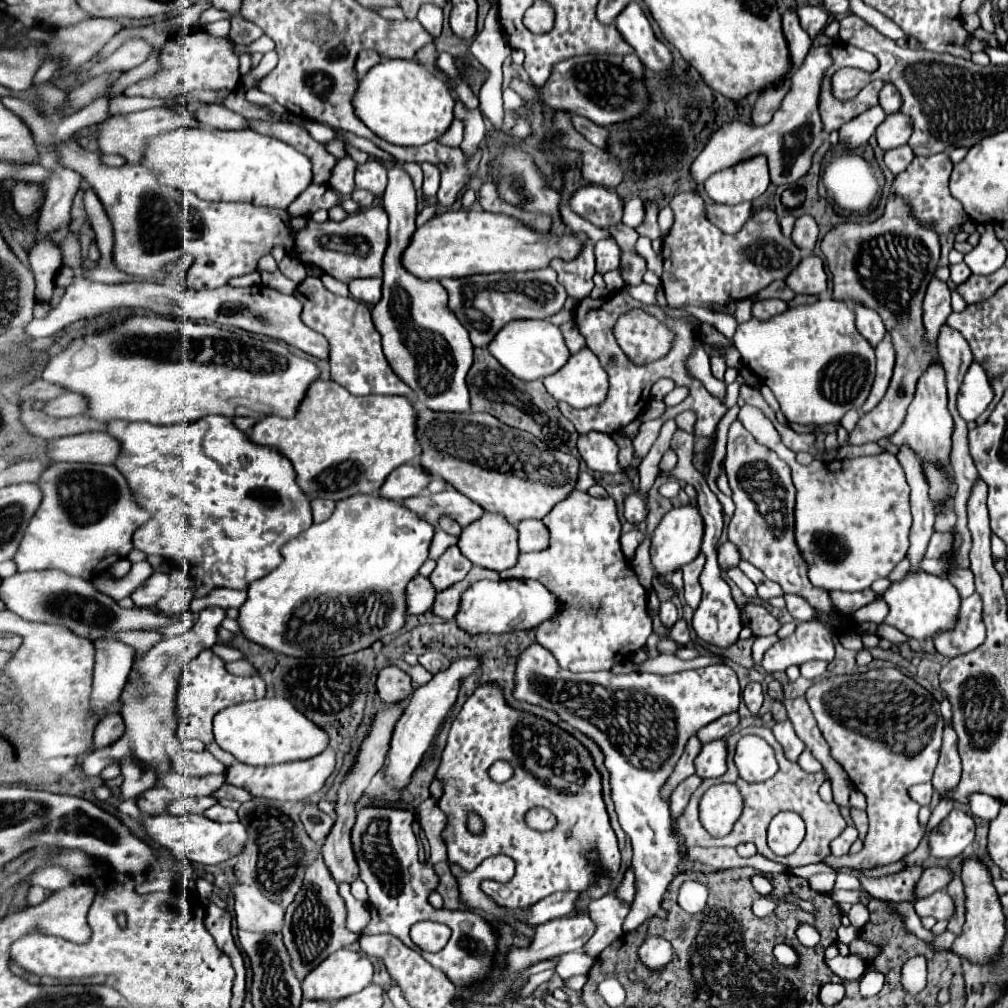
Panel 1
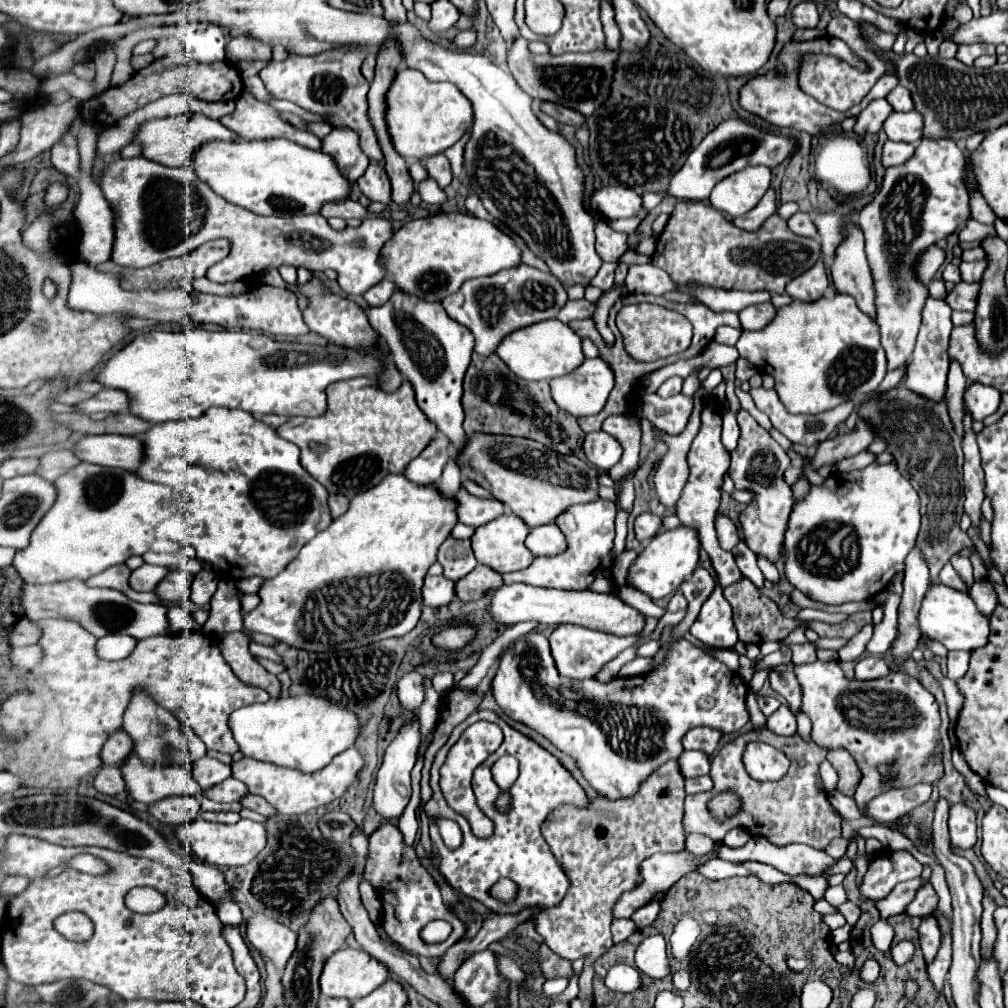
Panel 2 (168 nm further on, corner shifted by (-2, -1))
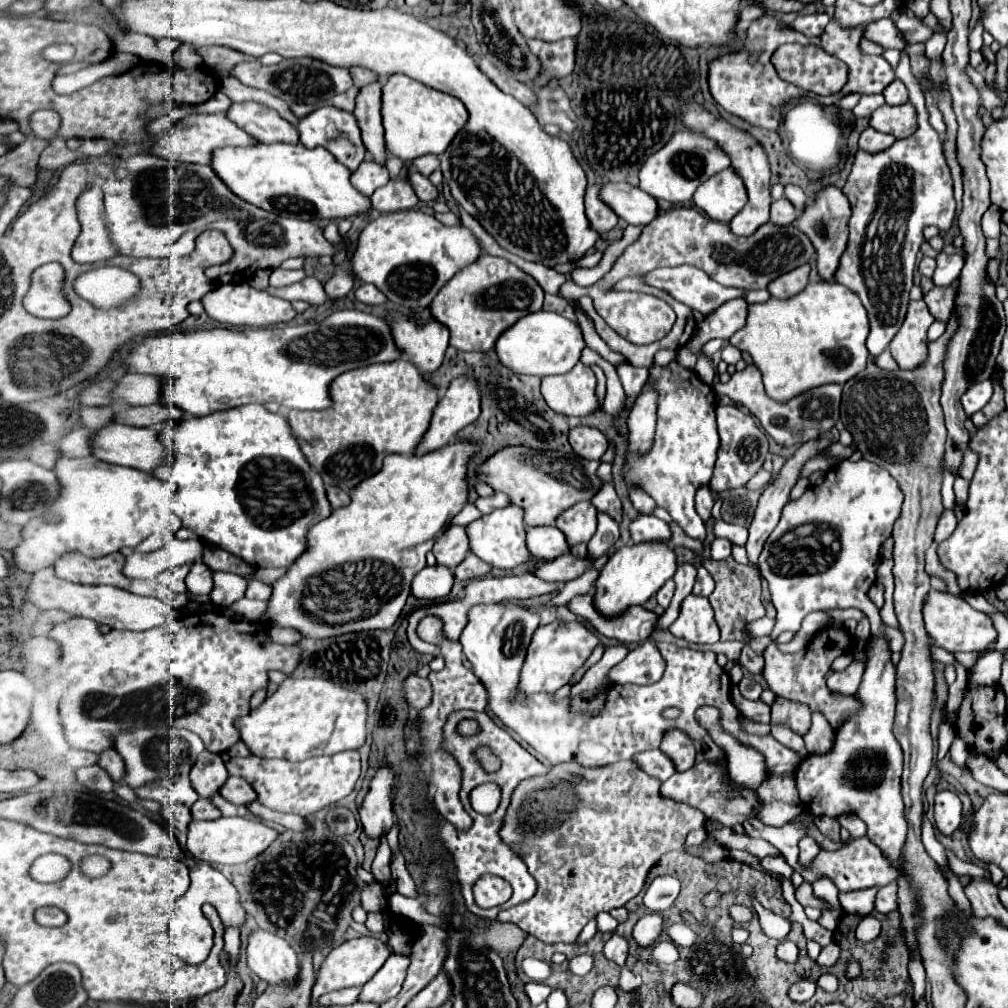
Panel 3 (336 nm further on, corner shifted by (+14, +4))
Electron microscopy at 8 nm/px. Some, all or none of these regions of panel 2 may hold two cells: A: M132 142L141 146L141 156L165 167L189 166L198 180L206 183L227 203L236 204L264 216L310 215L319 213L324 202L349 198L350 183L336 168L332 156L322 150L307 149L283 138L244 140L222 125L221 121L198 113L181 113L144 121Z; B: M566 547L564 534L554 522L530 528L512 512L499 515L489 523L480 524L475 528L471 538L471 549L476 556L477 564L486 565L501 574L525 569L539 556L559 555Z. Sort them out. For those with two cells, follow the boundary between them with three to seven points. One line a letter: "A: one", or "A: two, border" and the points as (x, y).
A: two, border (237, 139), (232, 141), (221, 139), (205, 141), (196, 149), (189, 165)
B: two, border (531, 528), (524, 540), (524, 545), (534, 558)

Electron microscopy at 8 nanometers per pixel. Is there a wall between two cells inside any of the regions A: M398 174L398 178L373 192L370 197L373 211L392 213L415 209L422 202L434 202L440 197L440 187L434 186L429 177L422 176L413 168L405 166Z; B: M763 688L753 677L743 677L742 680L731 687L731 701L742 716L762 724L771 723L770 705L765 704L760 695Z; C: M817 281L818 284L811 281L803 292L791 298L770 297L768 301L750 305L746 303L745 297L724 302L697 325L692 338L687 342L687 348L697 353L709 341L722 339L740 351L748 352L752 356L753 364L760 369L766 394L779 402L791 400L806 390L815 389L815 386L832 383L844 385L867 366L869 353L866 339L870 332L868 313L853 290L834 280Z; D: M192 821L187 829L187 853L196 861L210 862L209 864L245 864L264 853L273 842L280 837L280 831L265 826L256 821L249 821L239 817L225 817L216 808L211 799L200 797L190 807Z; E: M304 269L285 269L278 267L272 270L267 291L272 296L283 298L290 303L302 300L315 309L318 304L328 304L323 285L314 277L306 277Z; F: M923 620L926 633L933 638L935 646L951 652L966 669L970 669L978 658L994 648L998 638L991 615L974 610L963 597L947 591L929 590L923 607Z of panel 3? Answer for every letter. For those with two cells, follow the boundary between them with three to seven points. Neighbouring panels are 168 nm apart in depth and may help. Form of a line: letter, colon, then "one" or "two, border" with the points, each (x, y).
A: two, border (408, 168), (408, 180), (420, 200)
B: two, border (738, 685), (739, 691), (745, 697), (748, 699), (759, 699)
C: two, border (748, 305), (745, 322), (728, 341)
D: two, border (221, 816), (211, 820), (193, 819)
E: two, border (305, 277), (284, 287), (269, 287)
F: two, border (953, 654), (959, 651), (974, 651), (981, 655)

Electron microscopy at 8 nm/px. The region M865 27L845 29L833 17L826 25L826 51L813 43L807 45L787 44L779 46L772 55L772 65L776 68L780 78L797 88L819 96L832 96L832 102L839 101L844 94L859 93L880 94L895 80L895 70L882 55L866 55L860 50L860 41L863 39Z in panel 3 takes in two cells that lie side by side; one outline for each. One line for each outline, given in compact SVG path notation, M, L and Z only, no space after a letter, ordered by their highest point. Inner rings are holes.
M833 17L829 21L829 24L826 25L826 34L824 34L824 38L826 38L826 42L824 42L826 52L835 56L836 59L840 59L848 67L847 82L843 89L839 93L836 93L836 96L832 96L832 102L834 100L838 102L839 99L844 97L844 94L848 93L859 93L861 95L880 94L895 80L893 66L888 64L888 61L882 55L862 54L859 45L863 39L864 30L865 27L845 29Z
M813 43L779 46L772 55L771 61L782 80L813 95L824 97L834 95L839 93L847 82L848 67L846 64Z

